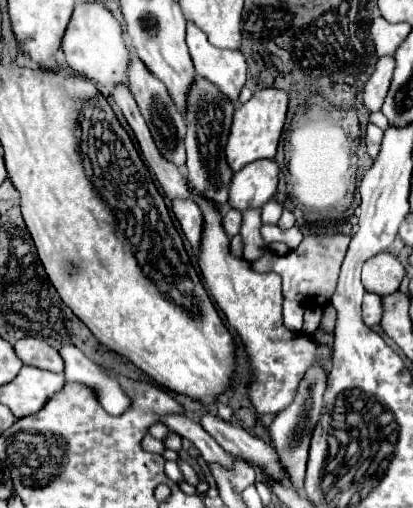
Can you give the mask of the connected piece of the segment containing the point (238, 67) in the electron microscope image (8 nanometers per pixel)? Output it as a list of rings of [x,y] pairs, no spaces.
[[[187,22],[187,48],[197,74],[221,86],[221,92],[229,94],[229,98],[237,102],[239,92],[245,84],[245,72],[247,72],[243,54],[215,48],[207,40],[203,30],[193,26],[193,22]]]

